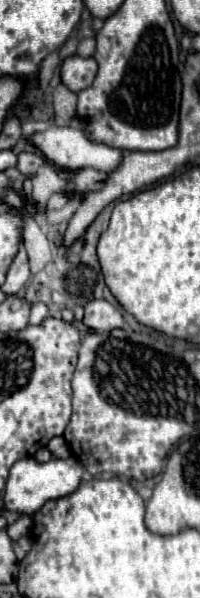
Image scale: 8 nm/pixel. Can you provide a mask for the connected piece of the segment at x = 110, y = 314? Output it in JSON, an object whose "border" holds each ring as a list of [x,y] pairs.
{"border":[[[92,300],[84,306],[84,326],[94,332],[110,332],[114,328],[122,328],[122,314],[106,300]]]}

